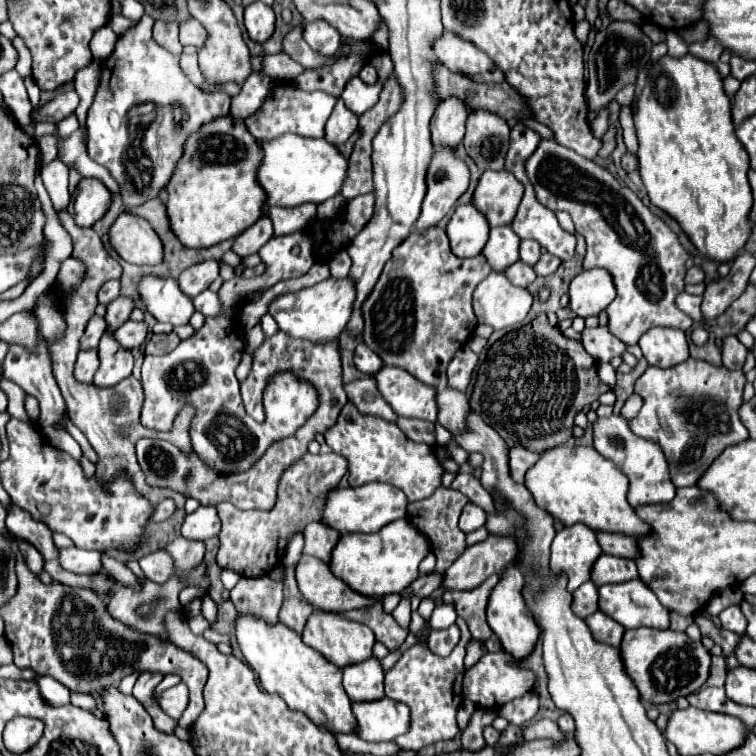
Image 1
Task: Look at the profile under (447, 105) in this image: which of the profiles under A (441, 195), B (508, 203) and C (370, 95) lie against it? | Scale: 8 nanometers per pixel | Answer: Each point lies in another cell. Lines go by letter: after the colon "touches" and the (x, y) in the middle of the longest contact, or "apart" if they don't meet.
A: touches (445, 145)
B: apart
C: apart

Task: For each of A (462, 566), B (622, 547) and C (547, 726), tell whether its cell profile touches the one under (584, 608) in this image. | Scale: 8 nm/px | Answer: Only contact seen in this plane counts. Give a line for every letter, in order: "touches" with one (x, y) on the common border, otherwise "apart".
A: apart
B: apart
C: apart

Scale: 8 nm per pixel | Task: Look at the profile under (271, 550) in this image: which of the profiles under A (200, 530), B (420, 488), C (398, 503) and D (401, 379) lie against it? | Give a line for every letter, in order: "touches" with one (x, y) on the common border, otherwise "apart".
A: touches (219, 519)
B: touches (345, 457)
C: touches (324, 501)
D: apart

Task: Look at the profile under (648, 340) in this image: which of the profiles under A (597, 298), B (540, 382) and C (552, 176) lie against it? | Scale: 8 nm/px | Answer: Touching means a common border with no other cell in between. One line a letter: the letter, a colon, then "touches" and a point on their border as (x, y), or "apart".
A: apart
B: apart
C: touches (663, 326)

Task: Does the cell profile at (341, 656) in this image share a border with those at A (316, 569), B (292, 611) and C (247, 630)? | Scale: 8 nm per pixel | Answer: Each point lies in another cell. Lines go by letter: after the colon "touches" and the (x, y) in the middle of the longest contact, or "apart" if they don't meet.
A: touches (328, 611)
B: touches (306, 623)
C: touches (319, 654)

